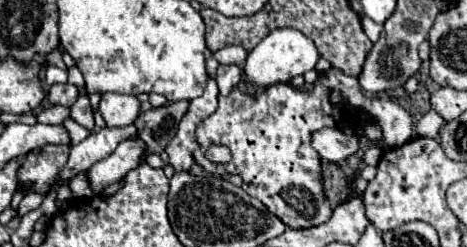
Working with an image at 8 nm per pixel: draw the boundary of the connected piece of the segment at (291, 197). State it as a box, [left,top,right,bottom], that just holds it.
[194,69,416,229]

